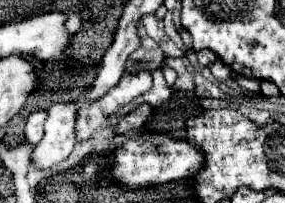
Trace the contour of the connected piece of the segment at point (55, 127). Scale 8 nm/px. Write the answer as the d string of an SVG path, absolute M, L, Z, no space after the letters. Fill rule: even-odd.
M56 102L47 114L45 135L31 153L35 169L51 169L63 163L75 145L77 107L71 103Z

